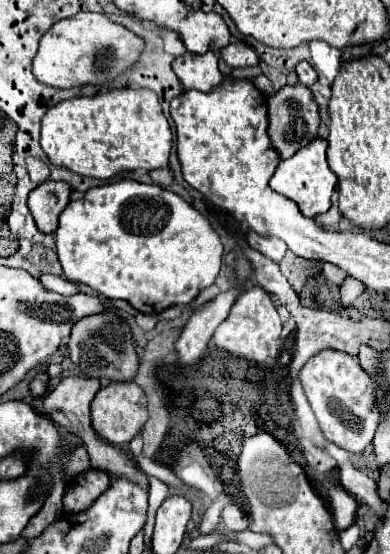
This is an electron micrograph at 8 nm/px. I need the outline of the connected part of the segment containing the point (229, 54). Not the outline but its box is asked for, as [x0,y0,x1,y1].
[220,42,260,68]

